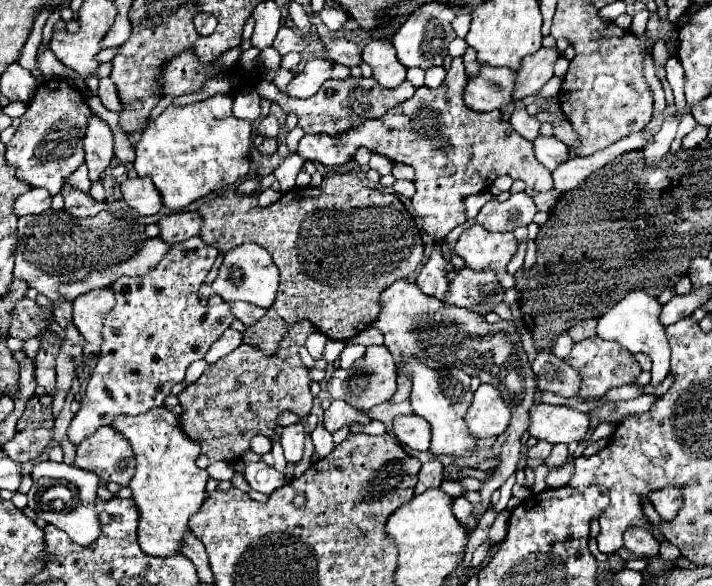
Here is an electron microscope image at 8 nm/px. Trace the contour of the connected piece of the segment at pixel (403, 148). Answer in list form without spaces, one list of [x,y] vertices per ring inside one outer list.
[[[454,57],[452,67],[438,89],[418,87],[412,99],[396,105],[380,119],[360,123],[344,135],[304,135],[296,153],[306,161],[338,167],[348,163],[356,149],[366,147],[372,153],[388,157],[390,161],[410,165],[416,173],[416,195],[412,197],[414,211],[420,215],[424,231],[440,243],[456,225],[466,223],[464,199],[484,191],[500,175],[522,179],[530,197],[554,187],[552,173],[538,163],[532,143],[520,137],[508,121],[502,121],[500,111],[478,113],[464,105],[466,81],[464,61],[462,57]]]

